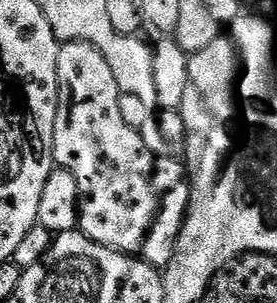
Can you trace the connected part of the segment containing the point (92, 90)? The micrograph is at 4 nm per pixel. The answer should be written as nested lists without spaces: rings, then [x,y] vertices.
[[[66,40],[59,50],[57,63],[57,113],[53,135],[53,162],[56,167],[71,170],[79,185],[79,230],[87,238],[116,252],[125,252],[145,260],[152,268],[163,270],[175,254],[177,239],[189,209],[189,173],[178,158],[151,154],[140,131],[127,126],[119,114],[121,87],[107,66],[107,58],[95,46],[82,40]]]

